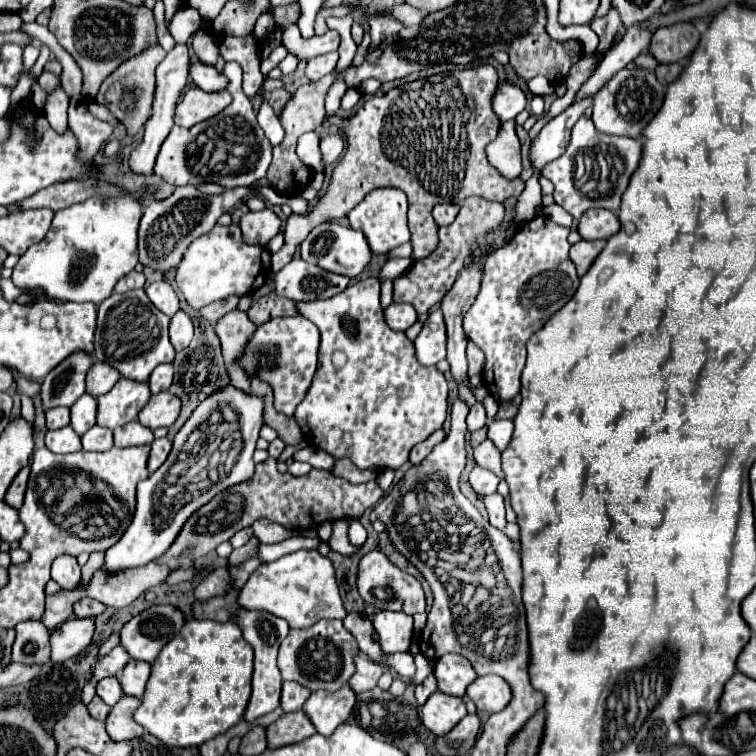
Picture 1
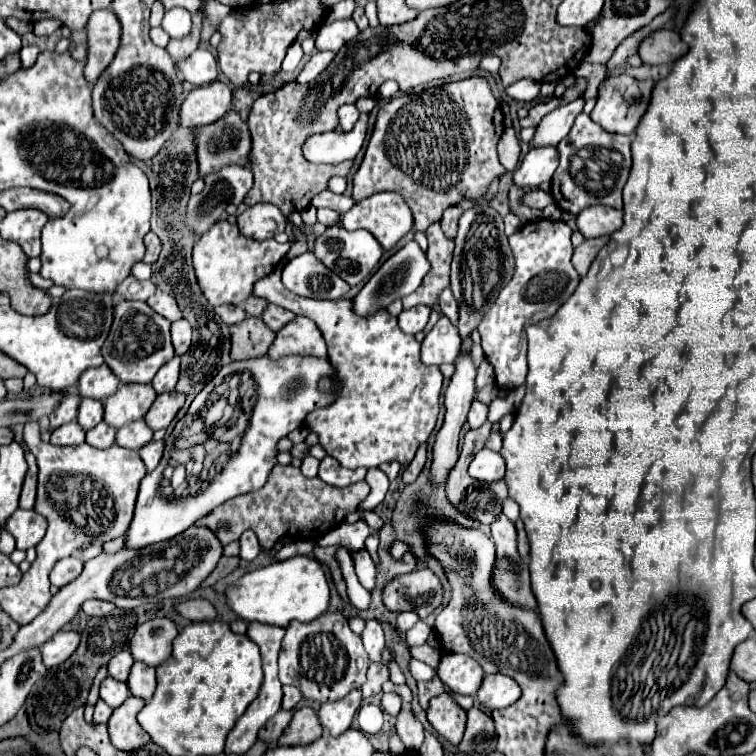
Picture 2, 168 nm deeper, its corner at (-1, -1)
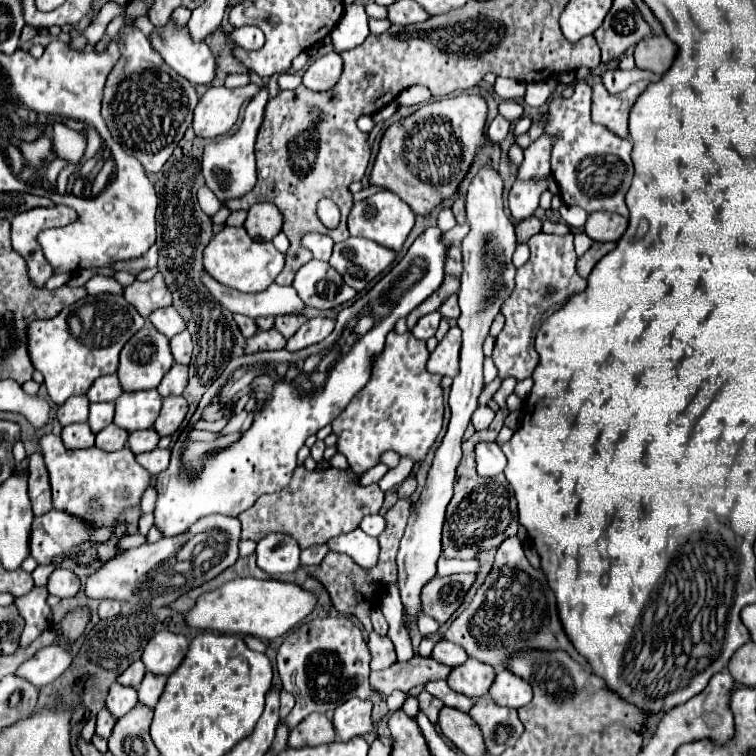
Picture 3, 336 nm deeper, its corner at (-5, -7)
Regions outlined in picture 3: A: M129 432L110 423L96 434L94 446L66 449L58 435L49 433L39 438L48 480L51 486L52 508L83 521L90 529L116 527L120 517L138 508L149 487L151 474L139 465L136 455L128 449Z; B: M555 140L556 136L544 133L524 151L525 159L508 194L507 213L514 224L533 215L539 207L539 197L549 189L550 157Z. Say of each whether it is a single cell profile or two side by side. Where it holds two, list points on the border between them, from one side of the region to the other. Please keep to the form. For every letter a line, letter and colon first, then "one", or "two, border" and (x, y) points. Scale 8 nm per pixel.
A: two, border (93, 446), (108, 451), (126, 446)
B: two, border (550, 175), (524, 179), (517, 178)

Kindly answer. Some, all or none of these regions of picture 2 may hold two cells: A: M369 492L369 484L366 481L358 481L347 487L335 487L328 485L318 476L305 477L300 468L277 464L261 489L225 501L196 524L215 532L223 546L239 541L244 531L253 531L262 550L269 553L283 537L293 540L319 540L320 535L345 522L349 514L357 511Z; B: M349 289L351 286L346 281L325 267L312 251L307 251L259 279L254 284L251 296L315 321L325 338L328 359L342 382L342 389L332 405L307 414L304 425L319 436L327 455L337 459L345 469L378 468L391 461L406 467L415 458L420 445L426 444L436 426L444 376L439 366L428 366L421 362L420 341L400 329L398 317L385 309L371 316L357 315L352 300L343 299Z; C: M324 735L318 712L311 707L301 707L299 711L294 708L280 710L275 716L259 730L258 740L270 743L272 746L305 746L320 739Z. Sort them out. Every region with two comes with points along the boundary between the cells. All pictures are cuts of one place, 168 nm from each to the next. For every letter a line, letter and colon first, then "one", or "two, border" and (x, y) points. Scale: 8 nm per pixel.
A: one
B: two, border (282, 268), (281, 281), (293, 293), (317, 299), (342, 298)
C: two, border (295, 711), (291, 720), (278, 737), (278, 745)

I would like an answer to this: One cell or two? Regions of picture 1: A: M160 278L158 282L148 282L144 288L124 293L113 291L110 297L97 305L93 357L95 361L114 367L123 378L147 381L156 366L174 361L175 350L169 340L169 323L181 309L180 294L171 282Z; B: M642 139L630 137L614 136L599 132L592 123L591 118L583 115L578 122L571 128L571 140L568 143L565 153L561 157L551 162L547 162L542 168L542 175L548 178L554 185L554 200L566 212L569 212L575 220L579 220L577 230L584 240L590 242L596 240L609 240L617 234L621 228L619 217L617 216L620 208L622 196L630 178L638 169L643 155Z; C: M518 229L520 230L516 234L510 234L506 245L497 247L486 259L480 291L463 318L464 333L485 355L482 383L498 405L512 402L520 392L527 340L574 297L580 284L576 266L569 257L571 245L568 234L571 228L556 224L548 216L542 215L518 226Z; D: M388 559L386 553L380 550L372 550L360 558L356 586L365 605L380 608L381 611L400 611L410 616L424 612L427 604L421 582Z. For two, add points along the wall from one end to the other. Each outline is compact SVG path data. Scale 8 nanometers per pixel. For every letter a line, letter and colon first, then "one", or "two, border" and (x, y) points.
A: two, border (144, 288), (147, 297), (170, 318)
B: two, border (617, 214), (603, 207), (591, 207), (579, 219)
C: one
D: one

